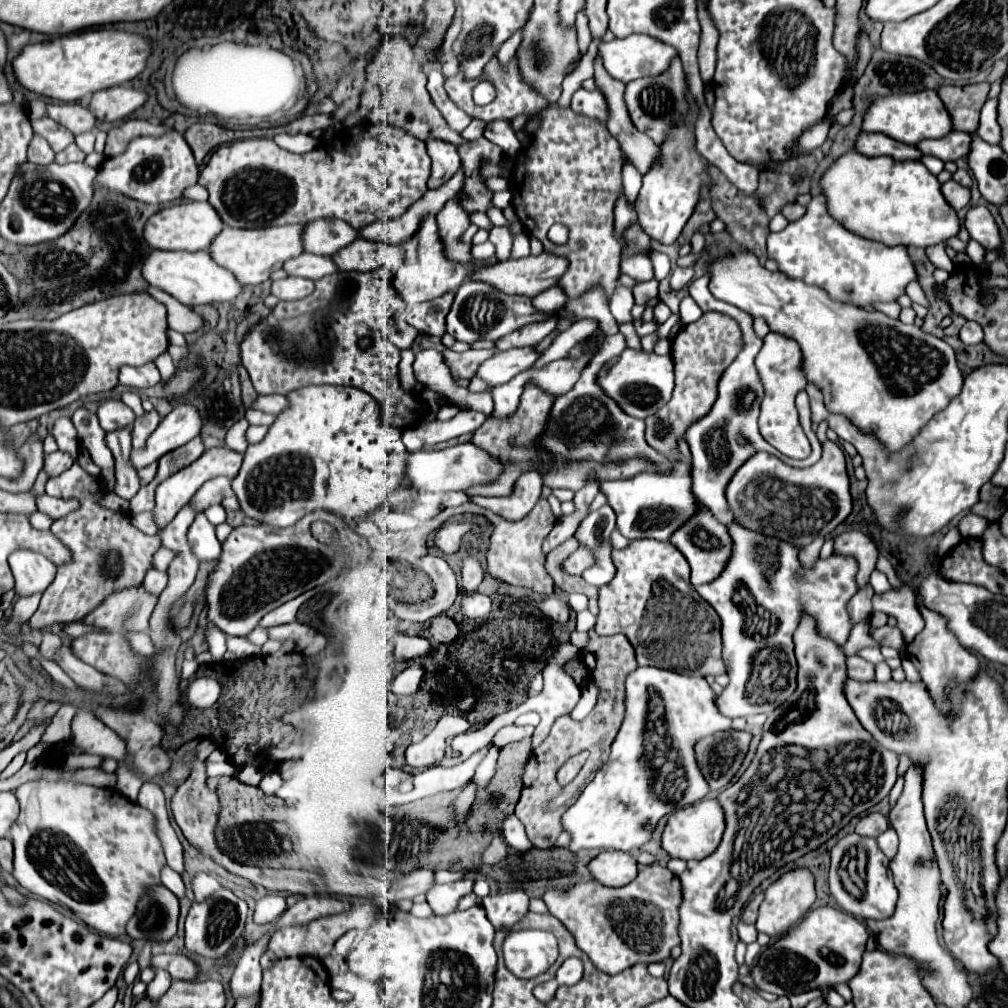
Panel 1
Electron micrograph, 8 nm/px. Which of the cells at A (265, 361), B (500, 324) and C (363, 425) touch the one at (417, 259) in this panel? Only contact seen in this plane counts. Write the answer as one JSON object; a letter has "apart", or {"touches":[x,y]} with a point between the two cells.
{"A":{"touches":[392,280]},"B":{"touches":[461,284]},"C":"apart"}

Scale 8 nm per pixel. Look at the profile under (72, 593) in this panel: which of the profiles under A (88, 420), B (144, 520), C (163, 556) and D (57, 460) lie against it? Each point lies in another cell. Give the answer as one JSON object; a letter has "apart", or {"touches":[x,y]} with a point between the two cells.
{"A":{"touches":[76,432]},"B":{"touches":[140,529]},"C":{"touches":[153,555]},"D":{"touches":[66,468]}}

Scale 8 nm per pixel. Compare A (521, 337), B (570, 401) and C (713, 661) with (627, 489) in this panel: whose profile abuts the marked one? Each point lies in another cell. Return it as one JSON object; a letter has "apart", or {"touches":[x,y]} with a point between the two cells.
{"A":"apart","B":{"touches":[661,471]},"C":{"touches":[649,538]}}

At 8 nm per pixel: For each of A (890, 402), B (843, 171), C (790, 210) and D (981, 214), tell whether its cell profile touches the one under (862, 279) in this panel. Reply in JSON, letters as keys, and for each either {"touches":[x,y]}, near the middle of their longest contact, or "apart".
{"A":{"touches":[823,290]},"B":{"touches":[854,232]},"C":{"touches":[801,217]},"D":"apart"}

